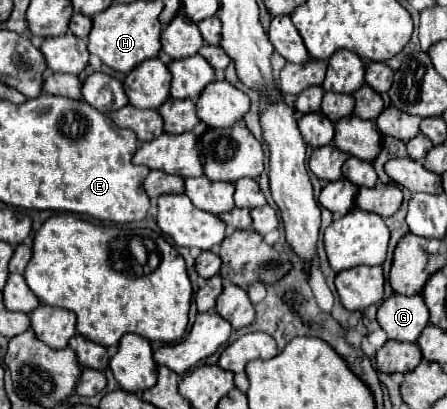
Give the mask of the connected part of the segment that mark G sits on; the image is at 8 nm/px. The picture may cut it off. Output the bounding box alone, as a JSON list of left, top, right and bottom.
[377,294,429,342]

